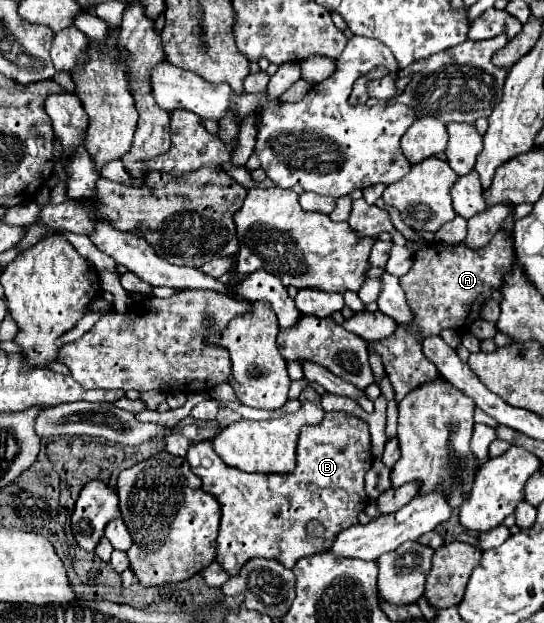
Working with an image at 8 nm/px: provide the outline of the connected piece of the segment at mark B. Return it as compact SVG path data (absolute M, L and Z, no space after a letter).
M325 412L317 426L303 426L297 440L297 466L289 474L249 474L221 462L213 452L211 442L193 444L187 452L187 462L195 476L201 478L201 490L217 498L221 506L221 526L217 536L217 562L229 576L237 576L249 558L269 558L293 568L299 558L327 552L333 538L359 522L359 512L365 510L369 498L363 488L363 476L373 464L369 424L347 412Z

